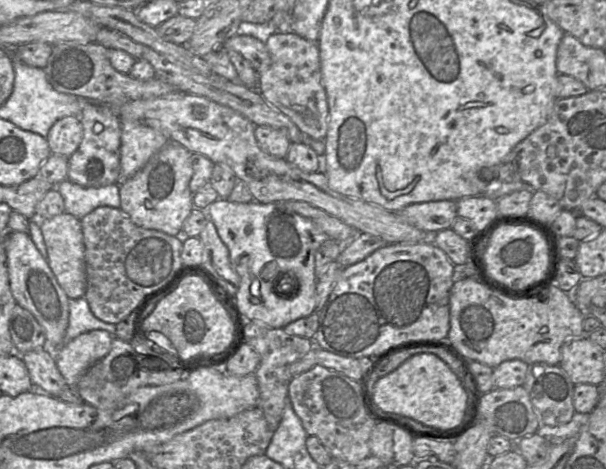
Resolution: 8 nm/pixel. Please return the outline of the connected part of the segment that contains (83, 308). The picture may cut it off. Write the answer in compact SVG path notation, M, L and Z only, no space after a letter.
M84 297L69 298L69 321L64 338L65 343L91 330L106 330L115 336L116 324L106 323L95 317Z

